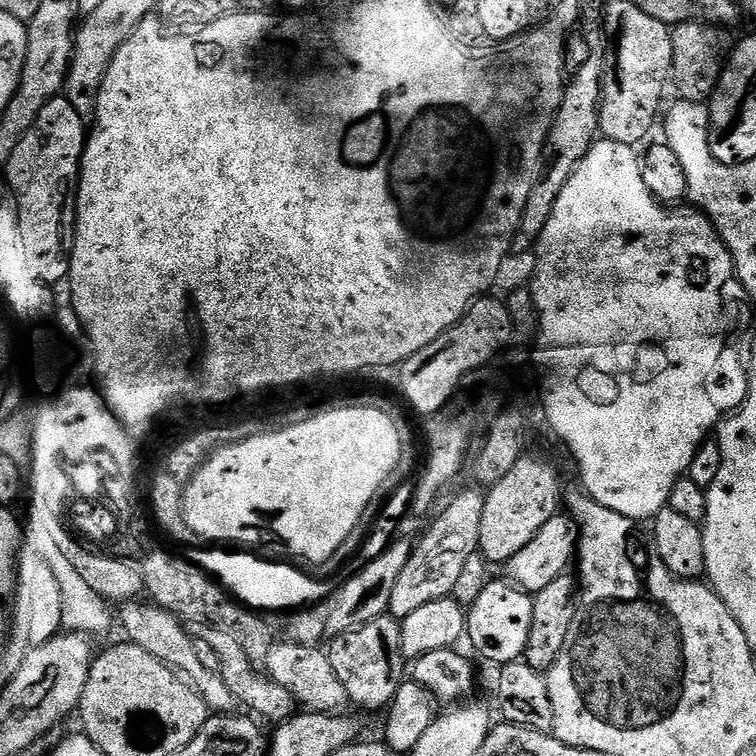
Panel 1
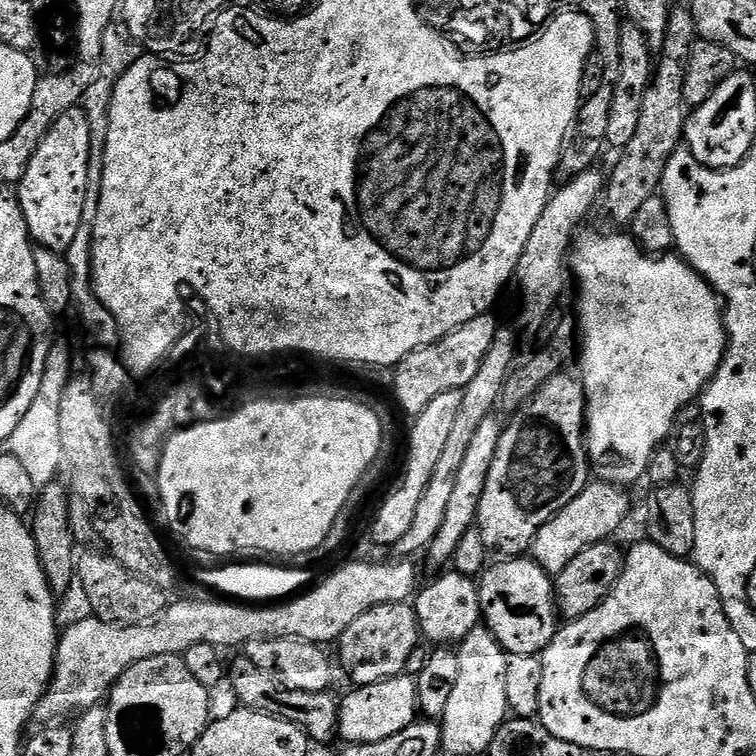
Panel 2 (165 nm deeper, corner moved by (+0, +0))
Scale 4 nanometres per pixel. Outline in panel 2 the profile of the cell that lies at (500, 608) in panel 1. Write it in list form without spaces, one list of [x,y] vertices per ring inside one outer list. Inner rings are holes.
[[[531,558],[501,560],[504,560],[501,564],[485,567],[478,580],[483,623],[492,631],[505,653],[539,656],[558,631],[553,577]]]

